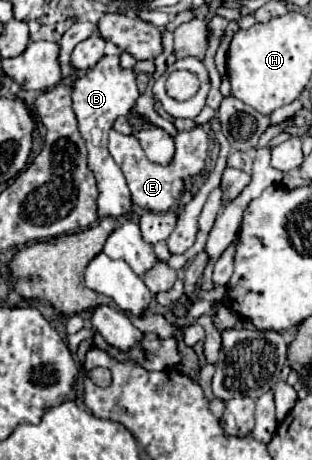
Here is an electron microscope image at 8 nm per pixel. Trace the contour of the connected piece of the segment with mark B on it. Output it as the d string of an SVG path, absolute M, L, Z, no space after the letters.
M102 57L100 63L86 73L86 77L82 77L74 83L74 91L72 91L74 113L76 113L76 119L80 125L80 133L88 147L88 167L94 173L94 177L98 181L98 189L100 189L100 197L98 197L98 215L100 217L120 217L120 215L128 213L128 209L132 205L124 175L122 175L120 167L114 163L112 155L108 153L108 133L110 133L116 117L122 113L120 111L122 103L118 101L118 97L122 95L122 85L126 85L126 89L128 89L126 105L128 105L128 113L130 113L140 95L140 91L136 87L136 75L130 69L122 69L118 57Z

